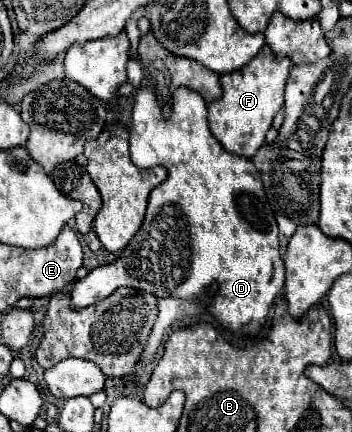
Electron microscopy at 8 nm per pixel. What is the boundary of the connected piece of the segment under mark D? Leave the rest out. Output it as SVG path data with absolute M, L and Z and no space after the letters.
M139 88L135 94L133 116L131 116L131 158L139 168L165 166L169 176L163 184L151 191L145 222L133 236L129 246L111 264L93 268L83 280L77 280L71 290L71 308L81 310L97 304L101 298L115 292L119 286L131 286L135 290L147 290L157 298L179 296L179 298L201 298L211 284L217 284L217 298L205 298L211 314L231 332L257 334L267 320L269 306L275 296L283 290L285 268L279 258L277 222L267 204L263 182L259 172L251 166L253 162L235 156L219 144L207 124L207 104L203 96L191 92L191 88L179 88L169 98L171 116L163 114L163 106L155 94L155 88Z

